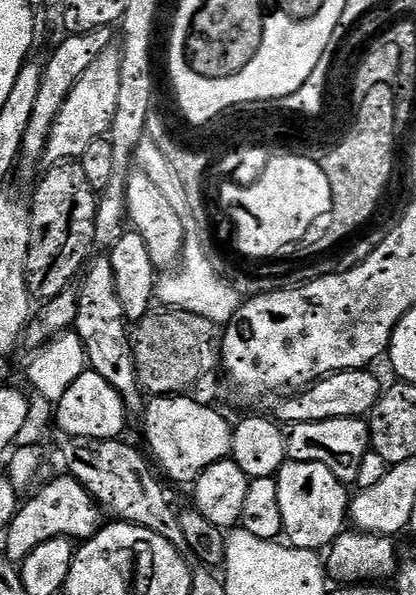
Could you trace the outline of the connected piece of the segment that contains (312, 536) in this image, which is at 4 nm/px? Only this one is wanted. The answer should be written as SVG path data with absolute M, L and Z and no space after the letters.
M288 460L274 479L278 486L284 536L291 547L311 552L324 550L345 531L350 516L350 492L330 474L330 470L326 470L326 466Z

